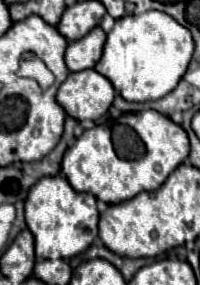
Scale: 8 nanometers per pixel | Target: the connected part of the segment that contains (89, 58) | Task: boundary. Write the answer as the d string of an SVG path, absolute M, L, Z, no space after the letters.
M97 25L85 37L71 41L65 51L65 63L69 71L93 69L101 57L105 45L105 31Z

